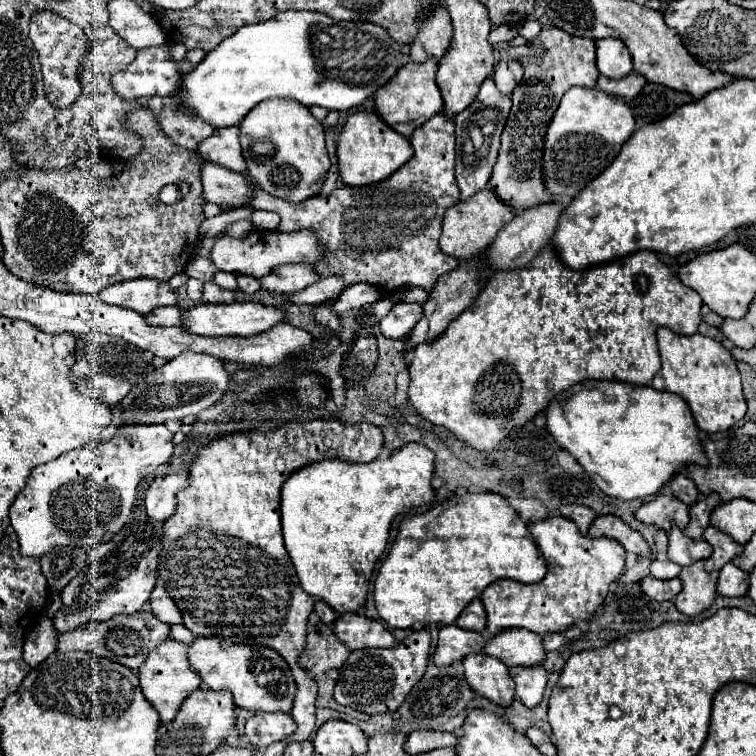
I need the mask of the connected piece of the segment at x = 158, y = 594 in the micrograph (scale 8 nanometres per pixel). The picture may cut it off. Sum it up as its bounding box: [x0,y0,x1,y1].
[151,580,181,624]

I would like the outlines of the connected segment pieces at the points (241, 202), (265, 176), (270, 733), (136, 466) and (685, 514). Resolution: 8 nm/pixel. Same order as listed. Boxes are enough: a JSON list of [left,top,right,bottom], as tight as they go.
[[201,162,253,208],[239,98,331,204],[245,712,295,748],[9,420,173,558],[635,494,689,532]]

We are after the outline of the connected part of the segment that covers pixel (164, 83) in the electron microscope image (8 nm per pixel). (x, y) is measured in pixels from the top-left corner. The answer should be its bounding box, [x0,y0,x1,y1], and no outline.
[113,42,181,100]

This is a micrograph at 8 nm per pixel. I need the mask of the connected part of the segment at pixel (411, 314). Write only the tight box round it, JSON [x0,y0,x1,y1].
[379,302,423,338]

